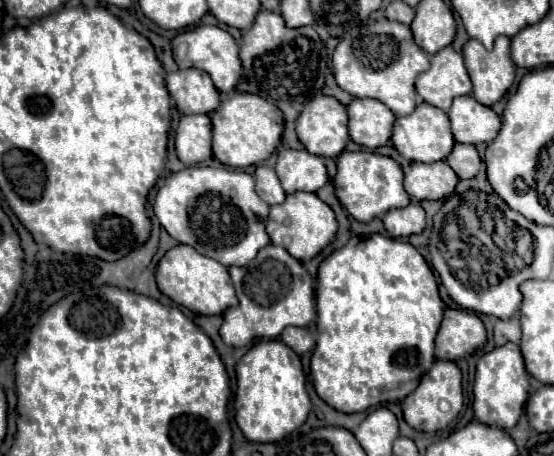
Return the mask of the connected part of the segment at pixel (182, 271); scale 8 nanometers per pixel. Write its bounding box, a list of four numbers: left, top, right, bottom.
[155,244,237,316]

